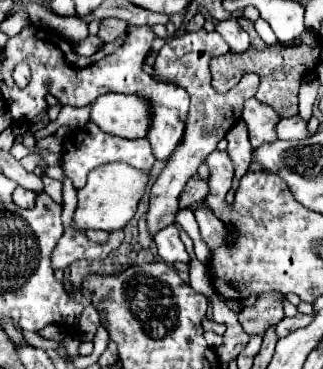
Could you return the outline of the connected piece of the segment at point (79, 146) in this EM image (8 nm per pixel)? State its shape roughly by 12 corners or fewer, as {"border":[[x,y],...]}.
{"border":[[93,121],[63,141],[61,167],[75,189],[93,167],[155,163],[147,139],[103,133]]}

